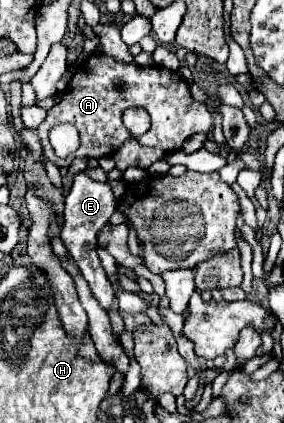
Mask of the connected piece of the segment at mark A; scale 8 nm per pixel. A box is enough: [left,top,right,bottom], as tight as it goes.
[39,54,213,168]

